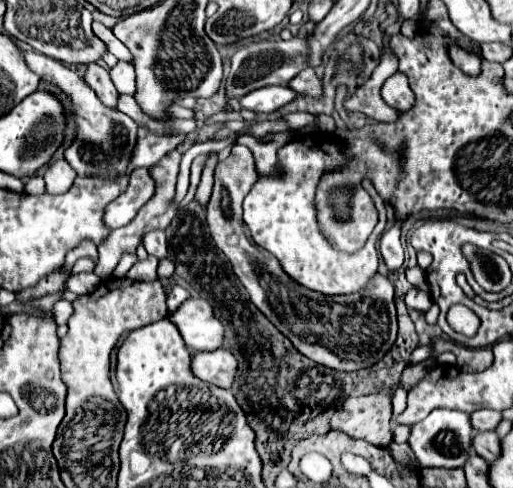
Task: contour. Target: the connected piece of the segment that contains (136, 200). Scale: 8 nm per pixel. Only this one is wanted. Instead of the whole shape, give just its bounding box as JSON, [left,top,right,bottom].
[103,168,155,230]

